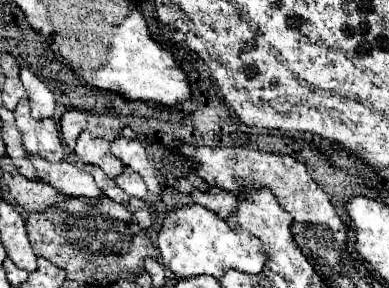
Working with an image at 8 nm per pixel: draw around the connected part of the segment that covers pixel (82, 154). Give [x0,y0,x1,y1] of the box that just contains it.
[74,133,122,179]

